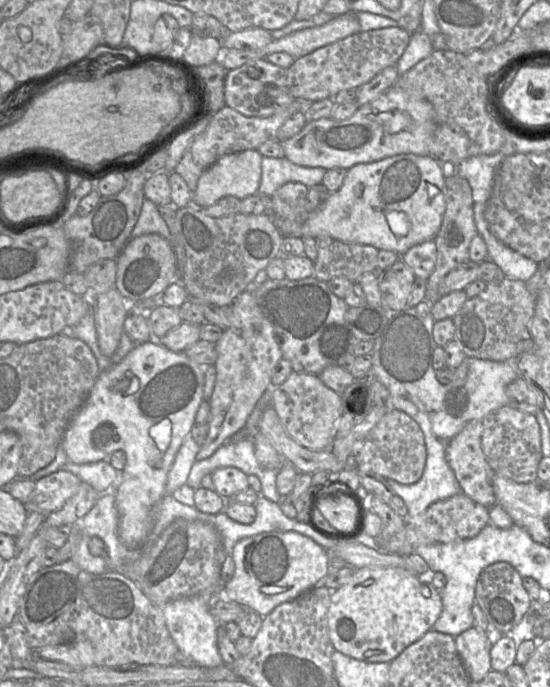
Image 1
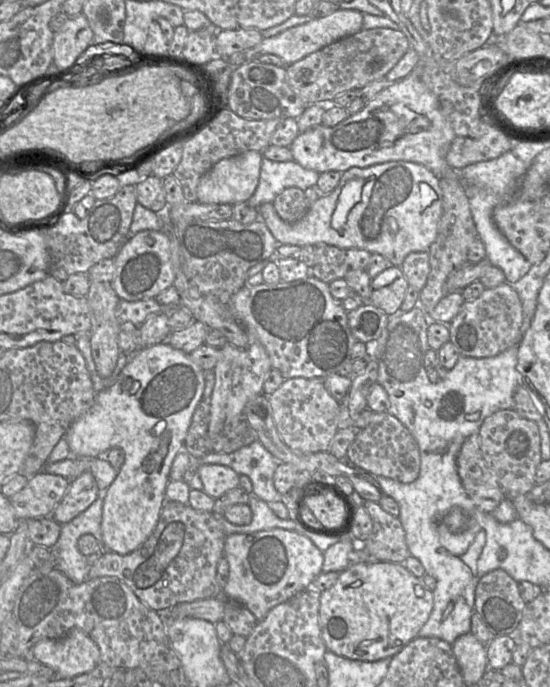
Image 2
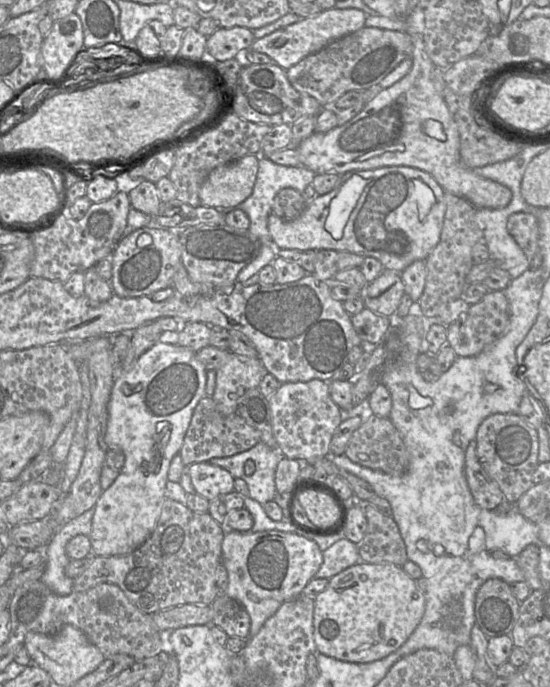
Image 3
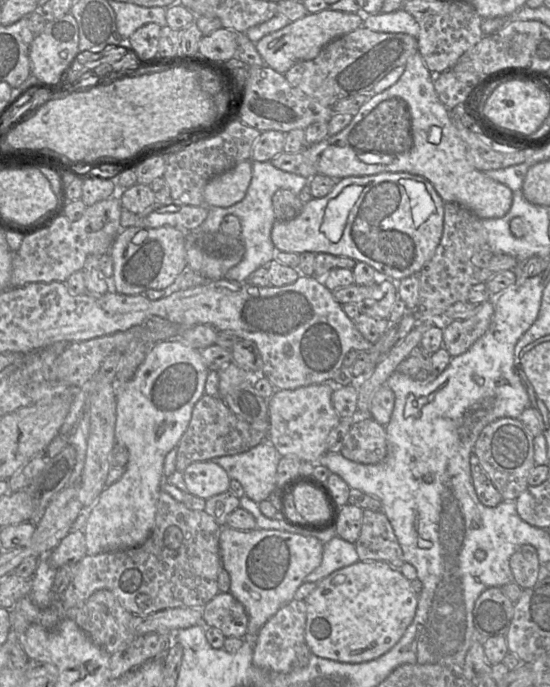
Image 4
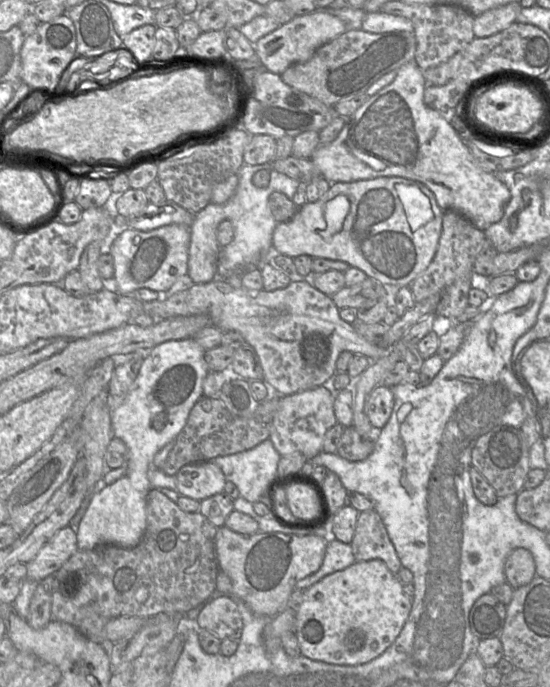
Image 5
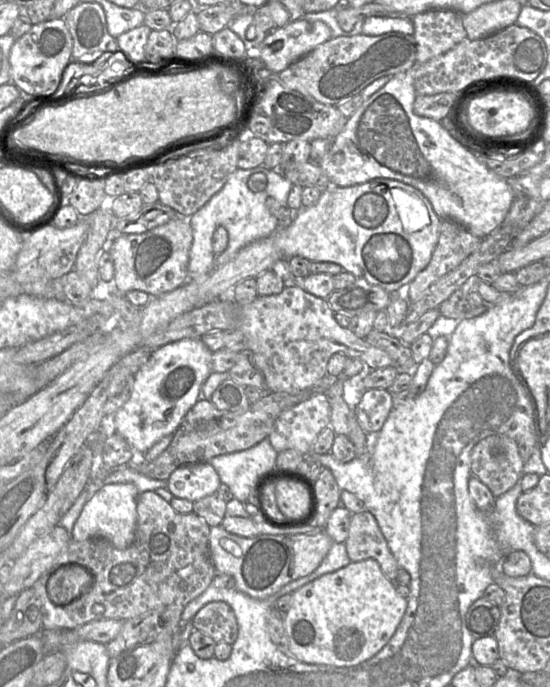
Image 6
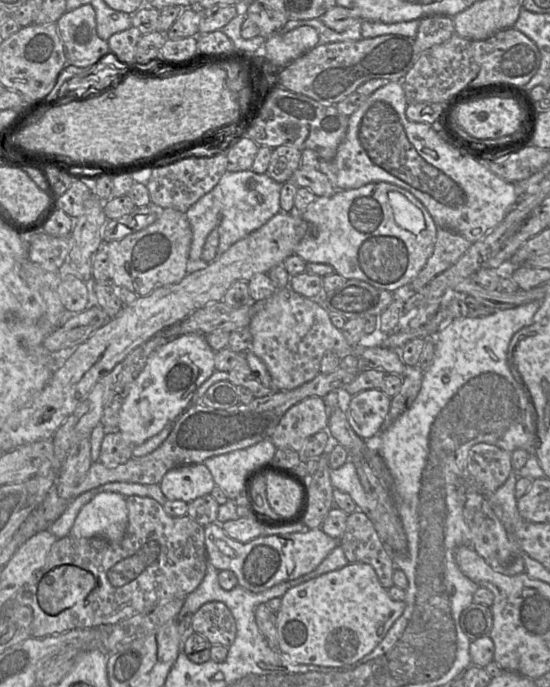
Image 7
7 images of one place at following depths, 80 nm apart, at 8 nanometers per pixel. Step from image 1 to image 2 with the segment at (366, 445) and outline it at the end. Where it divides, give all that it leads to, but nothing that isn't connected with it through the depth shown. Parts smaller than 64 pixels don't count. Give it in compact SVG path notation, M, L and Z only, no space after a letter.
M375 412L369 424L356 436L347 451L347 459L355 466L374 476L391 478L402 483L411 483L420 473L420 450L409 429L395 416Z

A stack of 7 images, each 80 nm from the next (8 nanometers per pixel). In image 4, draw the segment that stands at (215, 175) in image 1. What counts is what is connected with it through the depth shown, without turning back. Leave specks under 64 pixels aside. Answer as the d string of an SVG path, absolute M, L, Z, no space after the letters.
M245 160L213 177L204 188L207 207L229 207L246 195L252 179L252 160Z

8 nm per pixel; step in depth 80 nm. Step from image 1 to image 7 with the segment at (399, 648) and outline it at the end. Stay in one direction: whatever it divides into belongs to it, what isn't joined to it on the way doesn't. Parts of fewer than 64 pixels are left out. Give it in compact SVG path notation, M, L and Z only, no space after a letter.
M348 563L339 570L322 574L289 589L281 597L281 607L276 615L279 647L299 664L325 667L349 665L368 655L378 646L405 608L405 601L390 598L388 589L380 584L371 565Z

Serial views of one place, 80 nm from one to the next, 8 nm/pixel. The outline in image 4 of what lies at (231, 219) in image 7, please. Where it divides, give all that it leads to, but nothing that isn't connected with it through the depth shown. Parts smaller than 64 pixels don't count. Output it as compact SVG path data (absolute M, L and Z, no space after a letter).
M252 161L252 179L245 197L238 203L229 207L208 207L208 215L199 226L205 232L218 232L223 218L229 214L237 216L241 223L240 238L245 246L242 260L232 267L225 275L228 280L246 282L248 277L259 267L267 266L276 255L276 248L271 240L271 230L276 221L272 205L272 197L279 189L287 189L299 195L309 180L303 176L285 172L274 167L270 161Z

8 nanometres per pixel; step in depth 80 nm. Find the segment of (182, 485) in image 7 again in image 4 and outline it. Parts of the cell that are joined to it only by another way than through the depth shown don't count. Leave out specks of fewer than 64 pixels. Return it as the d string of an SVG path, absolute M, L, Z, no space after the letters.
M212 460L191 463L183 471L188 492L205 500L230 488L231 478Z

